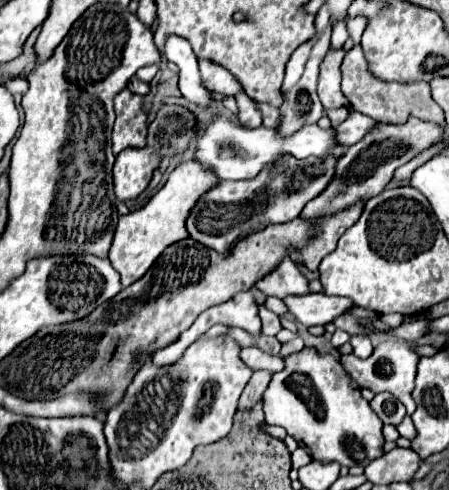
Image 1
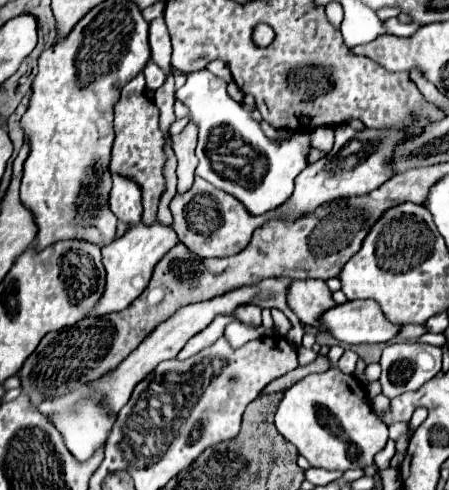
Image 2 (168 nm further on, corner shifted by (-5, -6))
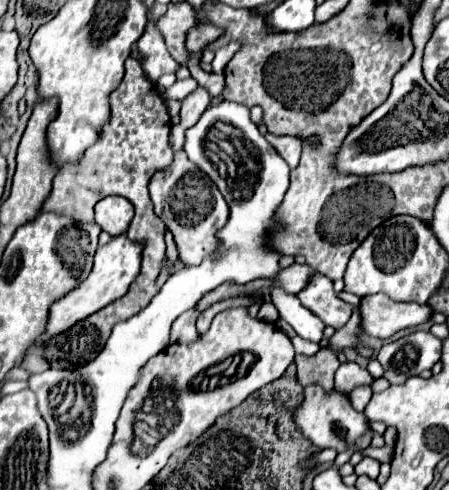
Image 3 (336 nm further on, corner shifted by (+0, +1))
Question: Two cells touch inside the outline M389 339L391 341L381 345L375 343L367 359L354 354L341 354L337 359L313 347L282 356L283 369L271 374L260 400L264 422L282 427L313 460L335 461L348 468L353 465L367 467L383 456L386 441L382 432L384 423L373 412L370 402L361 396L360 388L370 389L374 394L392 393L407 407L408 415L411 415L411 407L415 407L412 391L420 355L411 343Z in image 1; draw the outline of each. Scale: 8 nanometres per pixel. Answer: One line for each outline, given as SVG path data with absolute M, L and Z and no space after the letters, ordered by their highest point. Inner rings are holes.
M393 338L389 339L391 341L381 343L381 345L378 345L378 342L375 343L373 353L367 359L360 359L360 357L356 357L354 354L341 354L341 366L349 374L349 377L357 382L359 388L370 389L374 394L382 392L392 393L407 407L406 414L411 415L411 407L415 407L412 391L415 388L420 355L414 350L411 343Z
M304 347L282 358L282 371L271 374L260 400L266 424L282 427L313 460L335 461L339 466L351 468L353 465L367 467L371 461L383 456L384 423L373 412L370 402L361 396L359 385L345 372L339 358L331 353L320 353L313 347Z

